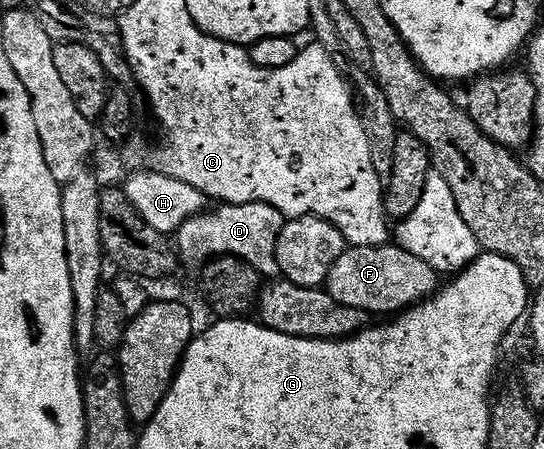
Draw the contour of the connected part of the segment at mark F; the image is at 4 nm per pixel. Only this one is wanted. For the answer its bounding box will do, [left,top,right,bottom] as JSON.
[324,246,440,314]

